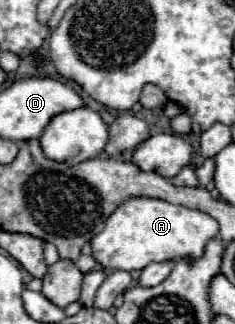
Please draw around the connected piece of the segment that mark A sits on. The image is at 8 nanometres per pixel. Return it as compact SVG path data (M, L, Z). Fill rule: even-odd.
M129 199L105 223L105 229L93 237L93 257L107 271L145 269L149 263L203 257L205 245L219 235L219 223L203 211L173 205L161 199Z

